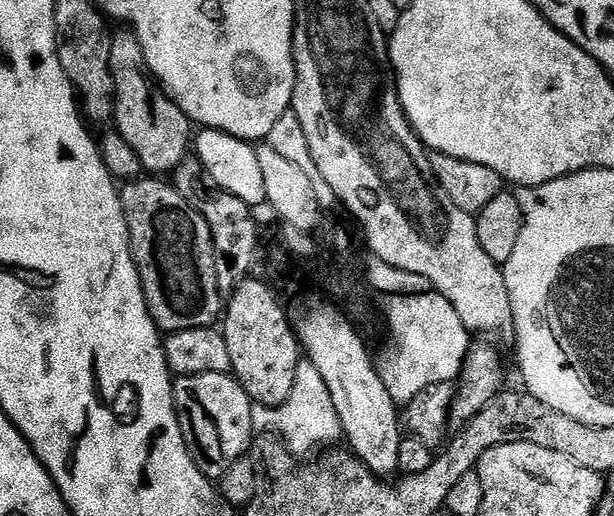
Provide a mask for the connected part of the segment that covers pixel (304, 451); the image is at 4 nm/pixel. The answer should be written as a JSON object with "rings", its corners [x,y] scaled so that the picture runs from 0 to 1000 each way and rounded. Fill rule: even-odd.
{"rings":[[[492,700],[484,705],[480,746],[474,754],[474,769],[467,769],[467,777],[458,789],[420,787],[412,808],[412,826],[425,839],[443,831],[456,849],[463,851],[466,866],[485,886],[508,884],[503,880],[515,866],[531,864],[529,868],[534,868],[542,862],[534,862],[534,859],[542,859],[547,851],[554,853],[557,849],[552,808],[546,800],[546,785],[539,785],[539,760],[534,758],[533,746],[526,746],[526,731],[520,725],[520,715],[513,715],[513,707],[502,700]]]}

